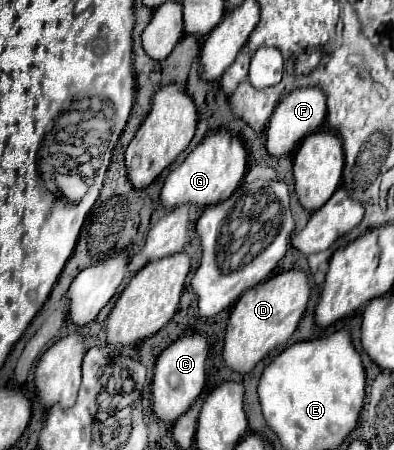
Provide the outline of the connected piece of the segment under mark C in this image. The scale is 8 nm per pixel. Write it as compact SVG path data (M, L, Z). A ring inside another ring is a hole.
M188 334L172 342L156 360L154 380L152 380L152 408L156 416L172 424L182 416L200 396L206 384L206 358L208 358L208 336L206 334Z

